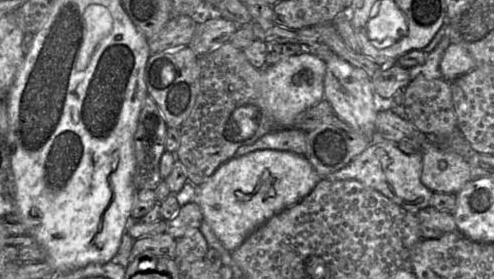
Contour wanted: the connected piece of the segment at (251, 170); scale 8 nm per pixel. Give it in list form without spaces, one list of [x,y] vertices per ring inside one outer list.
[[[256,150],[241,157],[234,156],[218,167],[197,187],[196,203],[202,210],[204,220],[218,239],[228,251],[233,252],[270,218],[303,200],[320,180],[321,177],[304,155],[281,150]]]

